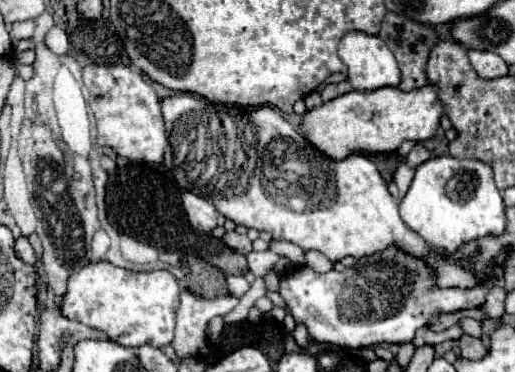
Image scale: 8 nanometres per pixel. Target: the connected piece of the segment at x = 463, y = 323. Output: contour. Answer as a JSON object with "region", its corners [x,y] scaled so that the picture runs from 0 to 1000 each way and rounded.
{"region":[[[901,852],[889,863],[889,874],[897,879],[897,890],[905,901],[917,901],[917,906],[932,906],[932,868],[924,858],[913,858],[913,852]]]}

